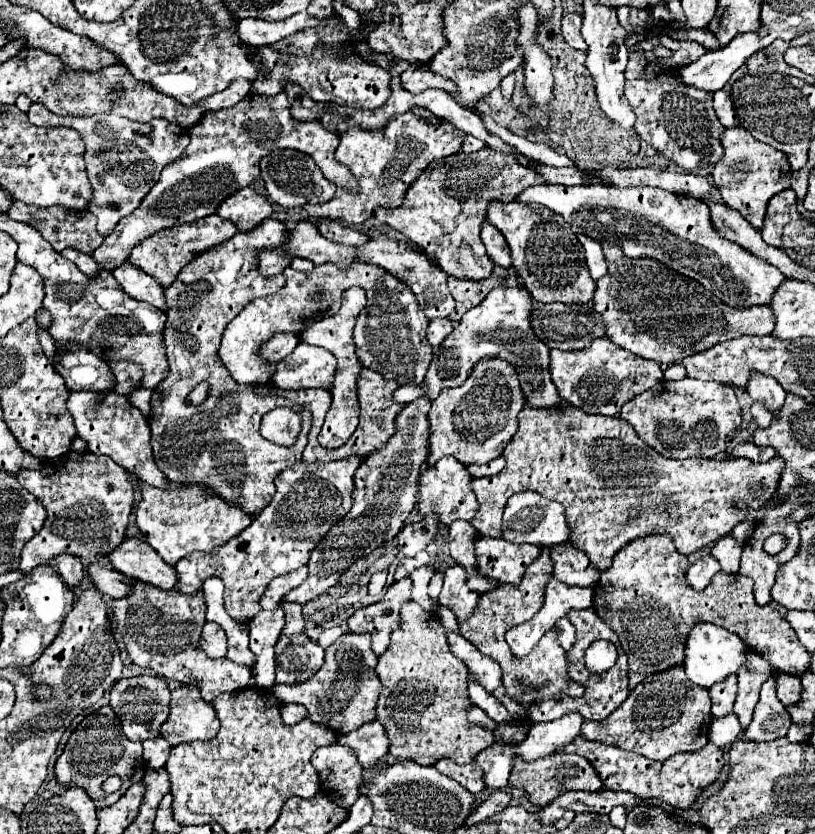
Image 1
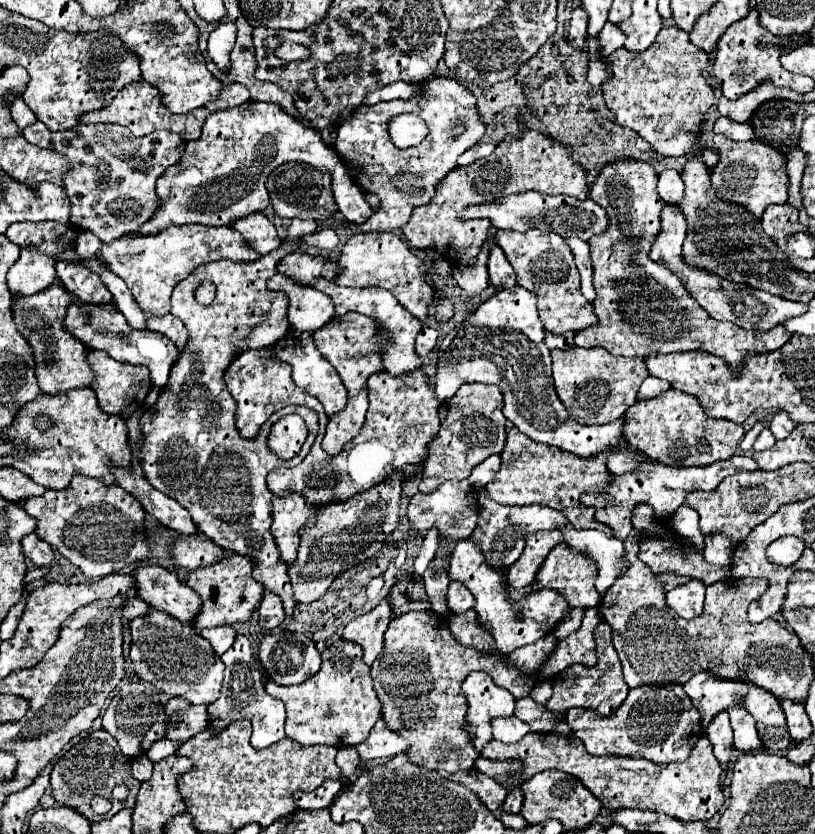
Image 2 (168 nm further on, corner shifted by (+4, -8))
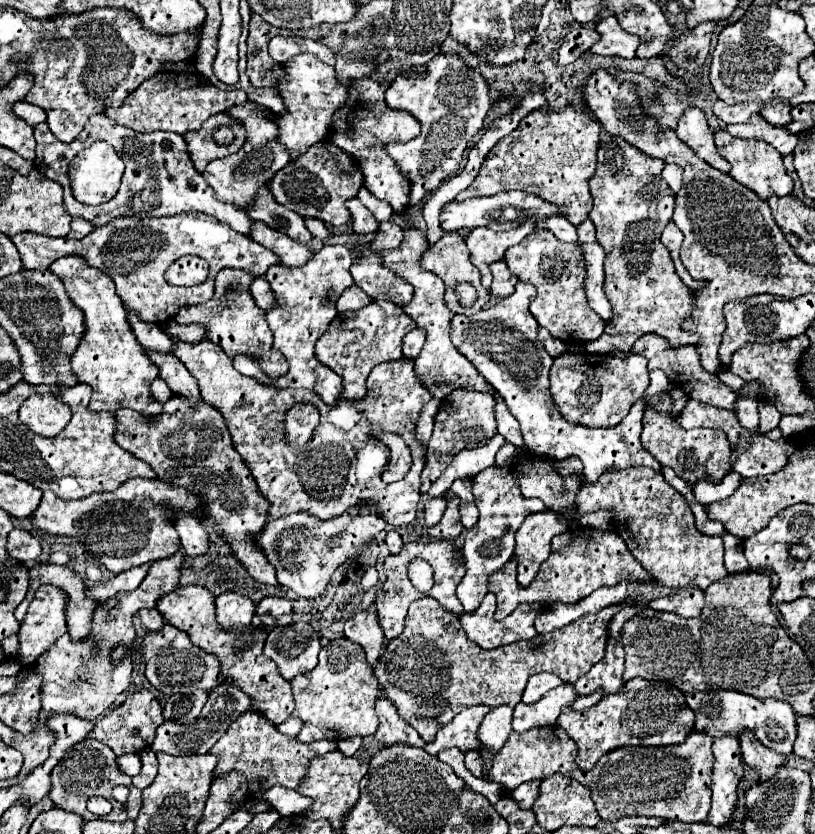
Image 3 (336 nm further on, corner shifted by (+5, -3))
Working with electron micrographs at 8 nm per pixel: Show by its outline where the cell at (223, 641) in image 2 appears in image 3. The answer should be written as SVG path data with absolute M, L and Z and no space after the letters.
M224 592L216 598L216 616L222 628L232 628L238 624L250 624L256 614L254 602L238 592Z

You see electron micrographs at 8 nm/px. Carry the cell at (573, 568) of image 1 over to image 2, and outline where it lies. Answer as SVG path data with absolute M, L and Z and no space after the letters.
M565 543L557 545L549 555L547 559L543 561L539 573L537 573L537 581L521 591L511 591L511 597L513 599L519 599L531 591L537 591L537 589L543 589L543 587L549 587L549 589L557 589L561 595L565 595L565 599L569 601L571 607L595 607L599 603L599 597L597 597L597 589L595 589L595 577L597 577L597 565L587 559L583 553L575 553L571 551Z

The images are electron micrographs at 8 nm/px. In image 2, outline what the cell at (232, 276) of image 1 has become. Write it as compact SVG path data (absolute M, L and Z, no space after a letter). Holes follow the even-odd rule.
M293 219L287 227L287 237L277 247L277 251L261 255L261 261L253 261L253 265L215 261L209 265L201 265L197 273L191 273L177 283L171 297L171 313L179 317L187 327L189 341L185 343L185 349L179 351L169 381L161 389L157 403L147 407L141 417L141 429L145 433L145 443L141 449L145 477L155 489L177 499L189 511L201 533L217 541L221 547L257 561L253 577L269 591L277 593L283 601L283 631L287 629L287 623L297 603L293 601L287 565L279 561L277 547L269 533L273 493L267 489L265 477L269 475L269 471L283 465L295 467L297 461L301 461L301 457L309 453L319 429L317 413L303 413L309 437L299 457L283 461L267 449L267 431L277 419L267 419L261 425L257 437L245 439L237 433L235 411L227 411L227 407L217 407L217 397L205 397L205 383L215 389L221 387L223 357L225 363L229 363L235 351L273 345L287 333L287 297L285 293L269 291L267 279L277 273L277 263L293 251L301 237L305 233L313 233L315 229L317 223L313 219ZM201 281L211 281L217 287L217 295L207 307L195 301L195 291Z

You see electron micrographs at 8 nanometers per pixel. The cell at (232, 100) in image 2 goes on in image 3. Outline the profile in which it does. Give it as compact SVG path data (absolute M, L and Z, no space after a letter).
M160 72L154 78L144 80L136 92L132 92L126 102L120 108L110 108L106 114L136 132L156 132L156 130L168 130L176 134L186 134L190 130L198 130L200 124L206 120L206 116L224 112L226 108L246 104L246 92L244 90L232 90L224 92L210 84L210 80L204 80L198 72Z

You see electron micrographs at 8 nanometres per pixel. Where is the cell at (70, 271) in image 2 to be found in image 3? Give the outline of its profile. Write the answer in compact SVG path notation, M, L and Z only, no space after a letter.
M82 256L58 258L50 264L50 272L64 282L70 300L84 312L86 318L84 340L72 354L72 372L78 382L92 386L90 410L116 412L120 408L130 408L146 418L160 416L162 406L154 402L150 392L150 384L158 376L158 368L136 340L126 318L126 308L118 298L112 280L104 272L88 266Z

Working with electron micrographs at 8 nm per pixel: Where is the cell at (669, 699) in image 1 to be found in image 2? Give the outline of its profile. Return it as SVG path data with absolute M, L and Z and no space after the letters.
M679 683L635 687L629 691L617 713L609 717L601 717L587 709L571 709L565 721L591 755L641 757L653 763L685 761L693 745L703 737L701 715Z

